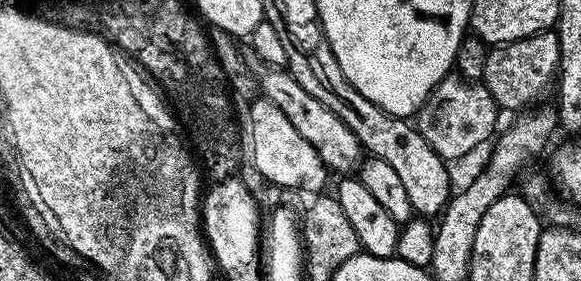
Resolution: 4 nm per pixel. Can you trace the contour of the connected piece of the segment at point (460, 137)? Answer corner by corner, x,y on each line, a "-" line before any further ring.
449,75
437,83
435,90
428,95
427,102
419,108
417,128
425,143
429,143
439,157
454,163
469,156
478,145
486,146
496,136
495,124
499,116
500,107
486,85
478,81
465,81
458,75

